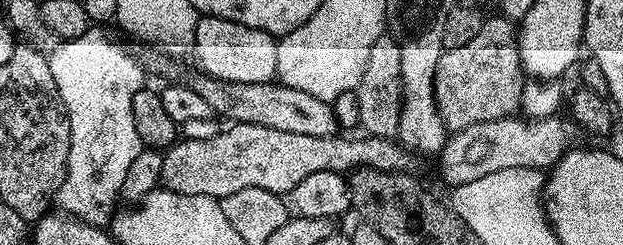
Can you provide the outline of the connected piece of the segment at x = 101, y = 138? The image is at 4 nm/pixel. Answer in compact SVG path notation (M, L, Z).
M91 30L80 38L63 40L57 50L49 53L48 59L52 78L58 84L58 93L70 119L70 153L68 170L58 191L57 207L65 215L84 218L86 223L97 228L106 228L110 217L116 211L114 200L119 199L118 191L124 186L128 166L136 159L136 154L144 151L140 134L136 134L136 122L132 118L132 98L144 86L144 69L137 59L134 60L114 40L101 36L101 31Z

